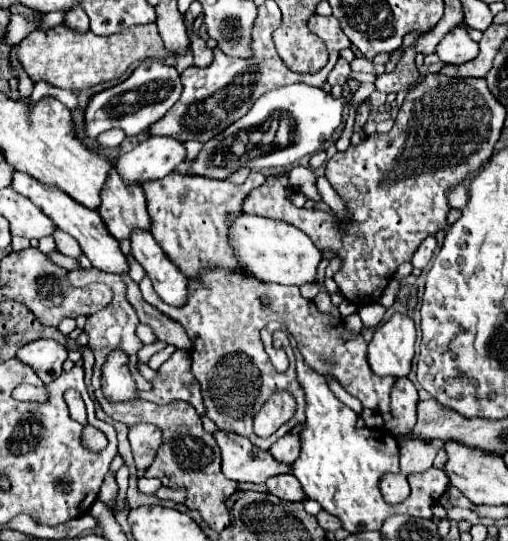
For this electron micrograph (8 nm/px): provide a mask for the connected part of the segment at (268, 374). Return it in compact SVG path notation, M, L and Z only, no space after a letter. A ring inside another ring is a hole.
M211 266L203 268L197 278L189 280L189 296L187 304L183 308L173 308L171 304L163 304L155 290L151 280L145 276L141 282L143 298L155 306L165 316L173 318L175 322L183 324L189 340L191 340L191 372L201 384L203 392L203 404L207 410L207 416L217 424L217 428L241 434L251 440L257 448L269 450L271 444L285 436L297 424L303 422L303 410L305 410L305 398L301 388L283 388L283 378L275 378L275 368L269 362L263 342L259 338L259 330L271 322L291 322L292 332L296 338L298 349L306 364L313 366L319 374L329 372L341 382L341 386L355 398L361 400L365 408L377 410L379 414L389 412L391 404L391 388L395 384L393 376L375 376L367 364L367 342L361 336L355 336L353 332L345 330L343 320L333 318L325 312L319 312L313 300L307 300L301 296L299 288L295 286L279 286L279 284L265 284L259 282L253 276L245 276L243 272ZM279 390L291 392L295 396L295 416L284 424L269 438L259 438L253 432L253 416L263 408L263 404Z

